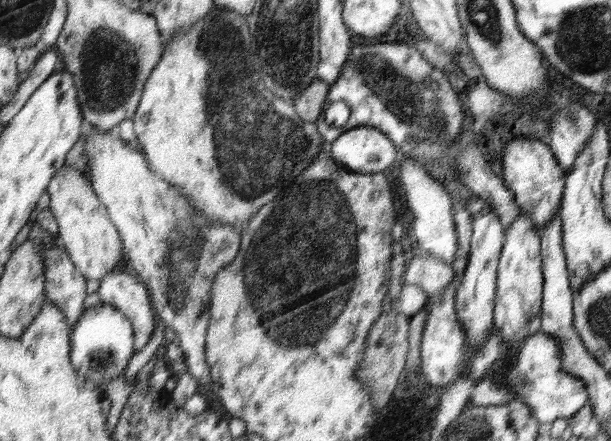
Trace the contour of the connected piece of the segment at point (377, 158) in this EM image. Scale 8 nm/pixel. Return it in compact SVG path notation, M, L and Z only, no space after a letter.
M358 126L333 142L333 157L352 172L376 174L396 159L396 147L382 130Z

